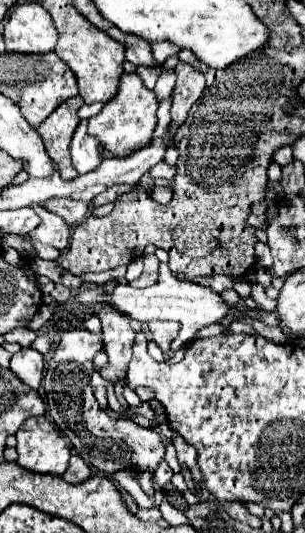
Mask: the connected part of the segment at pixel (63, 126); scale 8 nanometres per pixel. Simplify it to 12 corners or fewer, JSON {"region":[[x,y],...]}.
{"region":[[80,96],[60,104],[40,126],[48,156],[64,180],[78,176],[70,140],[80,124]]}

